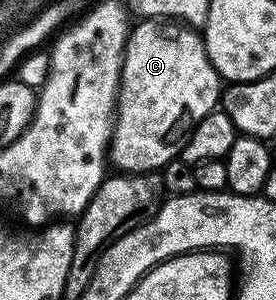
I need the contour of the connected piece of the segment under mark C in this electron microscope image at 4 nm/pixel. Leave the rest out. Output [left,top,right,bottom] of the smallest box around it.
[110,20,221,174]

